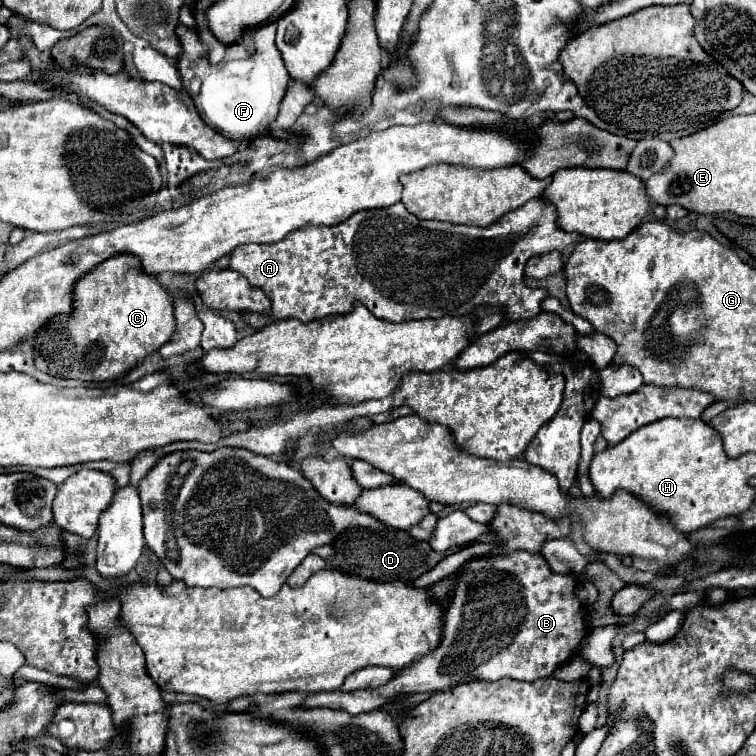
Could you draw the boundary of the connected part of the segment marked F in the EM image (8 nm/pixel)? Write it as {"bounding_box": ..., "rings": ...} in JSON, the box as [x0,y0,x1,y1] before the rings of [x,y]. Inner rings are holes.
{"bounding_box":[177,21,287,139],"rings":[[[275,21],[267,25],[263,25],[261,29],[261,37],[269,41],[267,47],[261,45],[261,51],[267,51],[269,55],[265,55],[265,67],[261,67],[261,63],[257,63],[255,55],[249,59],[237,59],[237,61],[227,61],[223,63],[223,67],[213,69],[209,75],[205,75],[203,81],[203,73],[197,73],[197,59],[195,55],[191,55],[191,51],[195,51],[195,29],[189,29],[185,25],[177,27],[177,35],[183,43],[183,53],[185,57],[179,57],[179,71],[183,77],[183,87],[185,91],[193,97],[197,111],[201,113],[201,119],[205,123],[209,123],[211,127],[215,127],[217,131],[221,131],[221,135],[229,137],[229,139],[253,139],[261,133],[267,133],[269,123],[277,117],[279,111],[279,103],[283,99],[285,87],[287,87],[287,69],[285,63],[281,59],[281,53],[275,47],[275,31],[277,25]],[[185,65],[185,69],[183,69]],[[267,69],[277,69],[277,75],[265,75]],[[265,71],[265,73],[263,73]]]}

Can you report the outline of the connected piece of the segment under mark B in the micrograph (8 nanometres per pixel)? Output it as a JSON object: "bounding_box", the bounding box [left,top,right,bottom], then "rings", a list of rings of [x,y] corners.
{"bounding_box":[307,551,587,713],"rings":[[[515,551],[511,555],[501,557],[479,557],[467,561],[459,569],[459,581],[453,591],[453,603],[449,605],[445,627],[441,633],[439,647],[413,661],[411,665],[395,671],[395,677],[373,691],[359,689],[359,691],[329,691],[317,693],[307,697],[307,707],[327,707],[327,709],[343,709],[349,713],[365,713],[381,709],[391,699],[411,695],[411,693],[435,693],[455,687],[459,683],[483,679],[483,681],[497,681],[501,677],[517,679],[517,681],[537,681],[541,677],[551,677],[551,673],[565,661],[569,661],[577,651],[581,641],[587,635],[587,613],[585,605],[579,603],[575,597],[575,577],[573,575],[559,575],[551,571],[547,561],[541,555]]]}

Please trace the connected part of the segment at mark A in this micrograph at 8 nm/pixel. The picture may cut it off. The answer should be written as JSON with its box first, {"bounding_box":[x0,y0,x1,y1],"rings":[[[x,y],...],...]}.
{"bounding_box":[229,199,579,323],"rings":[[[543,199],[525,203],[489,227],[423,221],[411,215],[399,201],[383,209],[357,211],[333,227],[301,227],[273,245],[241,245],[229,255],[229,267],[245,275],[251,287],[265,291],[265,295],[271,299],[273,319],[295,317],[301,321],[311,321],[327,315],[345,315],[355,307],[355,303],[363,303],[375,317],[393,323],[427,317],[439,319],[447,315],[461,317],[483,305],[505,307],[505,319],[519,321],[539,315],[543,311],[541,301],[549,295],[547,289],[533,289],[525,285],[525,263],[533,255],[563,251],[565,247],[577,243],[579,235],[561,231],[555,221],[555,207]]]}

